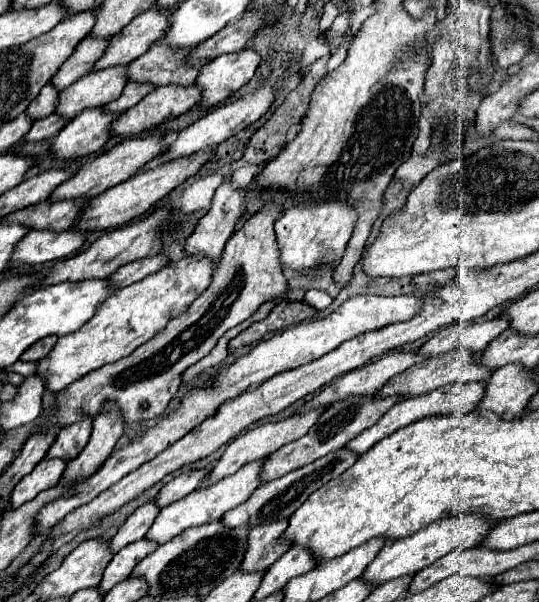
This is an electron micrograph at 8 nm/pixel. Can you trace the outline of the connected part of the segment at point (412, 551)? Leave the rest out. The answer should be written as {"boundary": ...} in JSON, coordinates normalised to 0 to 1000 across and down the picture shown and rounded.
{"boundary":[[[852,857],[852,860],[822,860],[818,867],[803,867],[792,877],[777,880],[766,890],[744,894],[740,900],[718,900],[707,917],[696,924],[696,930],[677,944],[677,950],[666,957],[666,963],[688,970],[688,973],[707,973],[711,967],[744,960],[744,957],[766,957],[777,947],[800,940],[807,930],[826,924],[829,917],[844,910],[878,910],[889,904],[889,897],[904,887],[911,870],[904,860],[892,857]]]}

